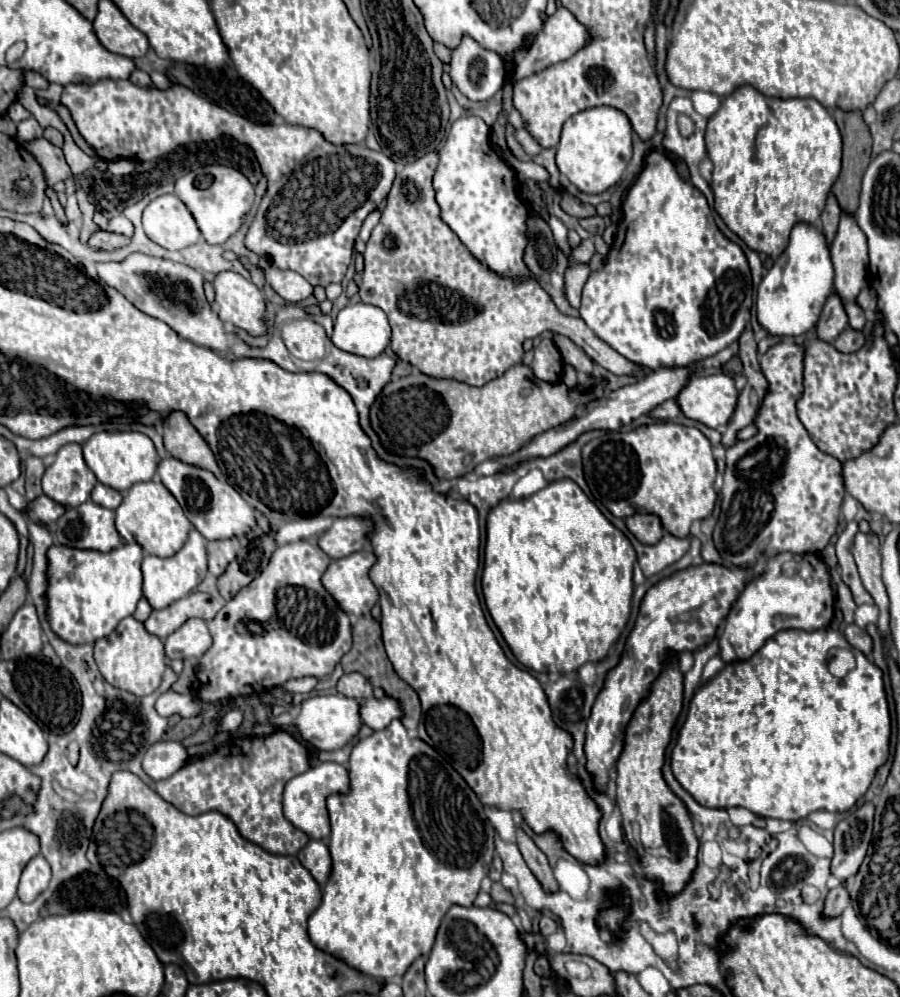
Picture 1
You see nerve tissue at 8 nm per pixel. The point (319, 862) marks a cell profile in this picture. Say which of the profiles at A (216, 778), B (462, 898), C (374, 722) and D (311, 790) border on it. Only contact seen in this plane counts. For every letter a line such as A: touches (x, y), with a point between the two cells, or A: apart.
A: touches (302, 847)
B: touches (331, 863)
C: apart
D: touches (318, 839)

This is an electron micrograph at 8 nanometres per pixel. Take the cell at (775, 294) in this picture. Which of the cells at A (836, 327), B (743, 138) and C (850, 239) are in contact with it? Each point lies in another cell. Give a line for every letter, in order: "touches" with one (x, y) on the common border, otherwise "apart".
A: touches (821, 310)
B: touches (790, 233)
C: touches (832, 266)

